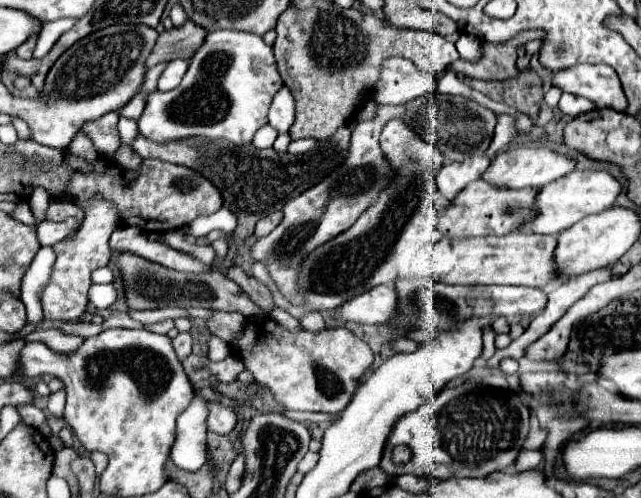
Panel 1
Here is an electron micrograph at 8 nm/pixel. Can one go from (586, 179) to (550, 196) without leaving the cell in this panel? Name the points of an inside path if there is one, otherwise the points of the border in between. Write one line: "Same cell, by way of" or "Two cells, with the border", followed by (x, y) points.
Same cell, by way of (570, 196)

